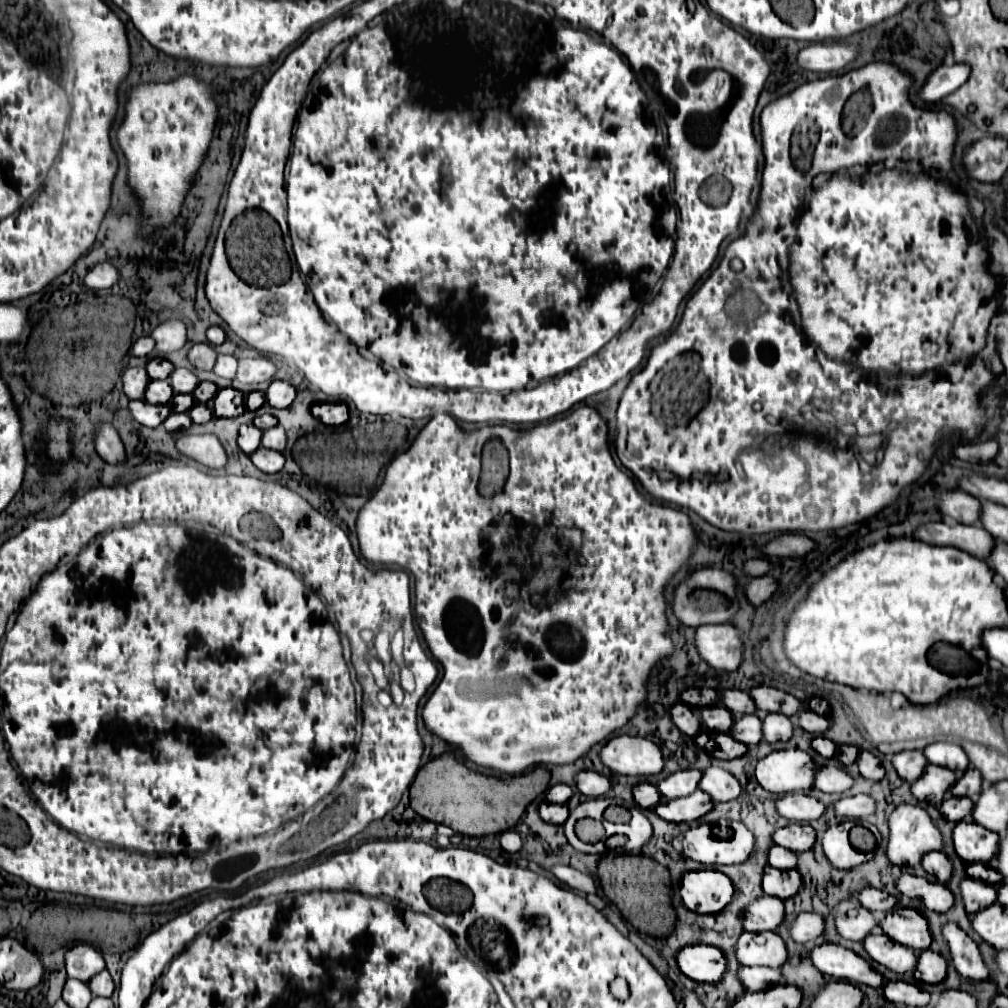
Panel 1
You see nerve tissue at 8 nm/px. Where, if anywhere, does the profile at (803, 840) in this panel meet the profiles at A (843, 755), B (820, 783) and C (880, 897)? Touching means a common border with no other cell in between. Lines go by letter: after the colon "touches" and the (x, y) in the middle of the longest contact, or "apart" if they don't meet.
A: apart
B: apart
C: apart

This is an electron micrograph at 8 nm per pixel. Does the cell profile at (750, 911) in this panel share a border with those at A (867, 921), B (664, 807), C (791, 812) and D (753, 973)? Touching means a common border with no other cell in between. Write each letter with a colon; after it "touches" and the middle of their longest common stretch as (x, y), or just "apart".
A: apart
B: apart
C: apart
D: apart

